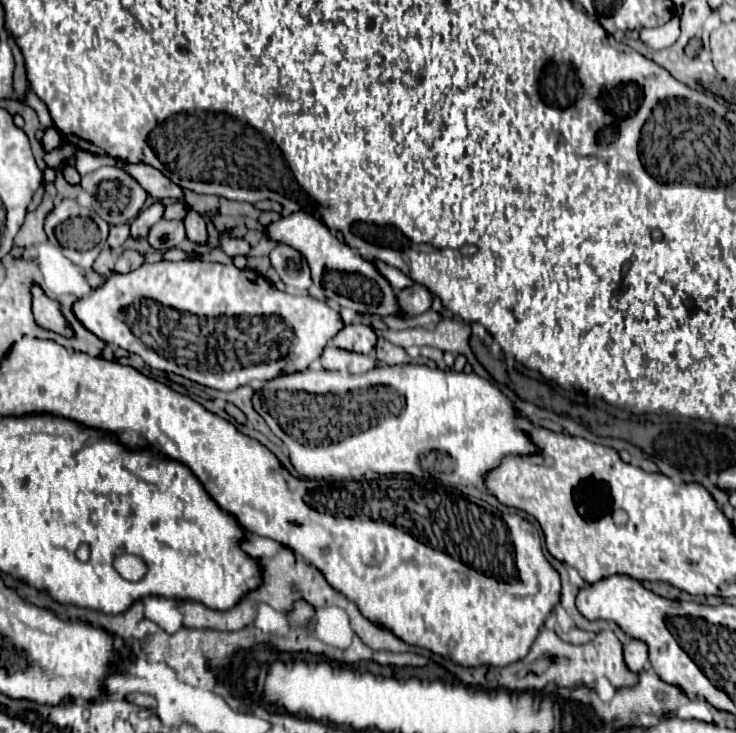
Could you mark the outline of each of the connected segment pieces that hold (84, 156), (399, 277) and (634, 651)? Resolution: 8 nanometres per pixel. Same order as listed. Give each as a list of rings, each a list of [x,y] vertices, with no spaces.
[[[75,150],[75,168],[81,176],[85,176],[101,166],[107,166],[107,164],[115,164],[115,160],[111,160],[109,156],[97,156],[97,154],[91,154],[85,150]]]
[[[371,260],[377,268],[377,272],[391,284],[393,290],[403,290],[403,288],[409,288],[413,284],[413,280],[409,276],[405,276],[401,270],[395,270],[393,266],[387,266],[385,262],[379,262],[379,260]]]
[[[627,638],[625,646],[623,646],[623,658],[631,672],[639,672],[639,670],[643,670],[643,666],[647,664],[647,658],[649,658],[647,646],[643,646],[643,642],[639,642],[639,640]]]

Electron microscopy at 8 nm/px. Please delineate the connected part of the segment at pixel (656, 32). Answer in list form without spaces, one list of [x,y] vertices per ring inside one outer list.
[[[679,16],[671,18],[671,22],[667,22],[667,26],[641,30],[641,40],[643,40],[645,46],[651,48],[651,50],[667,48],[667,46],[671,46],[677,38],[679,38]]]

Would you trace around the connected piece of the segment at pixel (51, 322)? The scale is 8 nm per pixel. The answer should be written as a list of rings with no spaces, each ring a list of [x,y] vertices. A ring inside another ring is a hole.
[[[35,282],[31,286],[31,304],[33,304],[33,318],[41,328],[57,332],[65,338],[73,336],[73,330],[61,312],[61,304],[57,300],[51,300]]]

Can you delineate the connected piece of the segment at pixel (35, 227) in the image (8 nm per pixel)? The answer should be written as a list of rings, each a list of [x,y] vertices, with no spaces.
[[[45,182],[43,184],[45,188],[45,194],[43,194],[43,200],[41,204],[33,210],[33,212],[27,212],[25,216],[25,222],[23,226],[19,228],[17,236],[15,236],[15,244],[17,246],[33,246],[33,244],[39,244],[39,242],[47,242],[47,236],[43,234],[43,218],[45,214],[51,210],[53,206],[53,198],[55,198],[55,188],[53,184]]]

